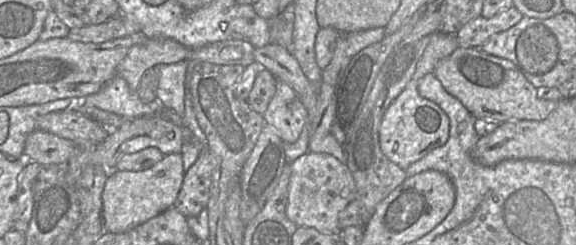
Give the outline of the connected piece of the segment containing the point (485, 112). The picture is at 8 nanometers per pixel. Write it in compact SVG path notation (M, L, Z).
M458 47L437 64L433 74L445 90L477 119L499 123L513 120L542 121L555 110L558 103L539 98L537 88L511 61L489 55L480 48Z

